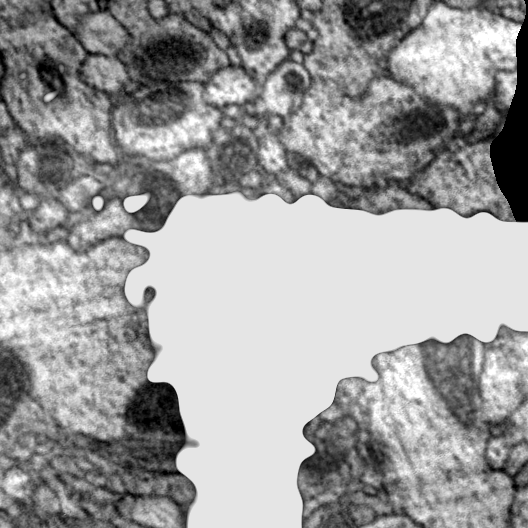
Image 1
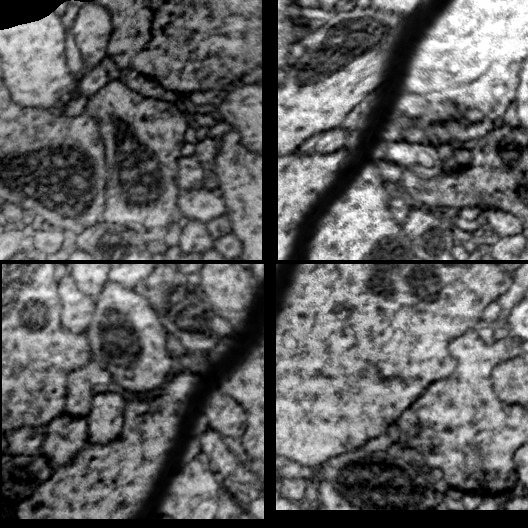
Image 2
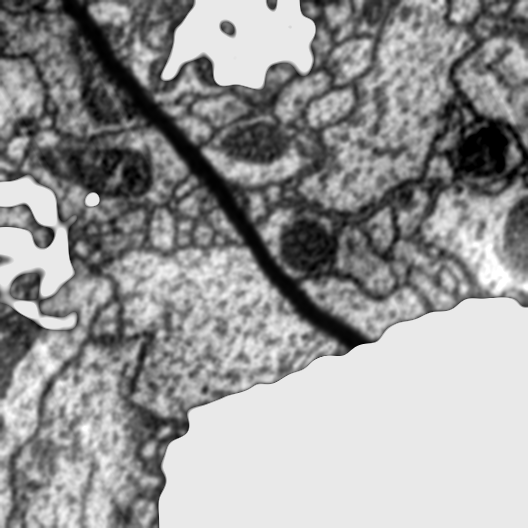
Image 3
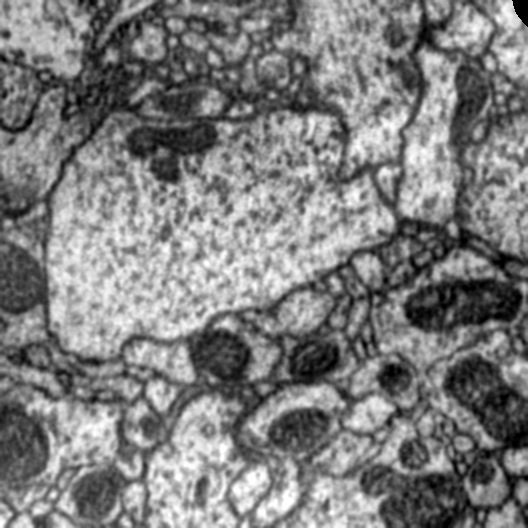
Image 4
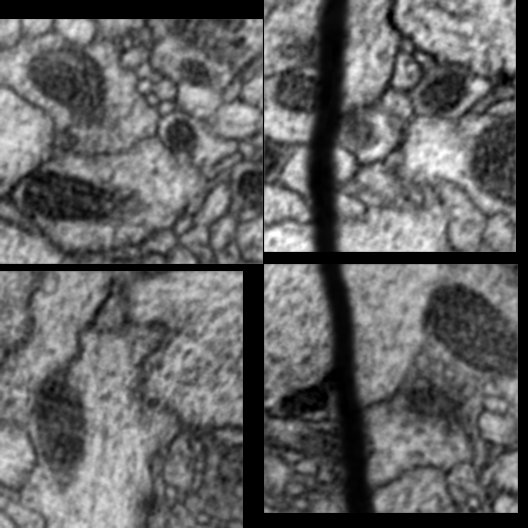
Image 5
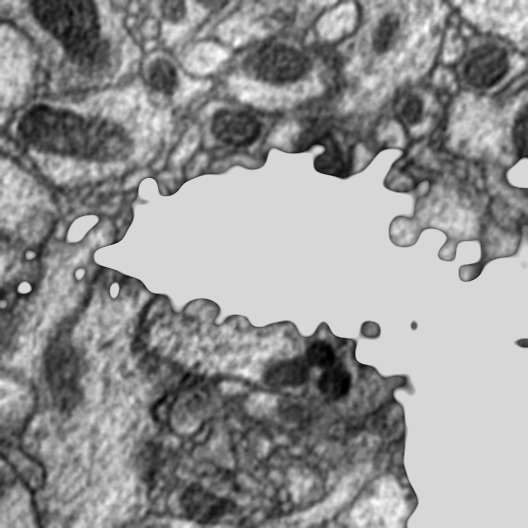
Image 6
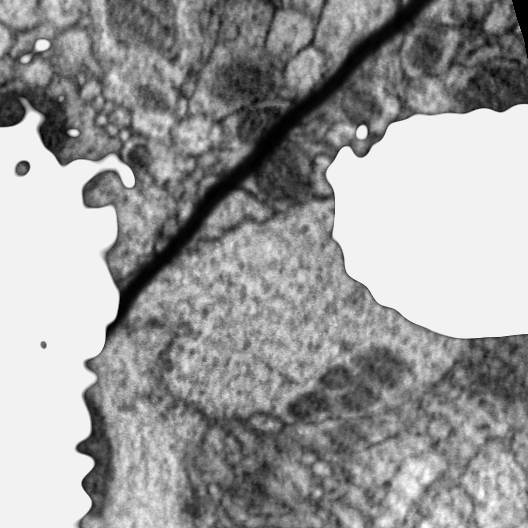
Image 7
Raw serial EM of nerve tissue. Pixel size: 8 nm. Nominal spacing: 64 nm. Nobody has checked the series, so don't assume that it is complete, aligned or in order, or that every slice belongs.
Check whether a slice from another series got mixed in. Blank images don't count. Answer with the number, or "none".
none

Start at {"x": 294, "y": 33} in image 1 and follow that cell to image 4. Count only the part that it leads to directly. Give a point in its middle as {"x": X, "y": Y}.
{"x": 426, "y": 426}

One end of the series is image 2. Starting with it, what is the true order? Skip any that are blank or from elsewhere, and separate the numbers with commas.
2, 3, 4, 6, 5, 7, 1

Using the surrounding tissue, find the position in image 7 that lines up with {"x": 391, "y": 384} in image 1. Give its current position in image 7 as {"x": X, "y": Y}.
{"x": 146, "y": 442}

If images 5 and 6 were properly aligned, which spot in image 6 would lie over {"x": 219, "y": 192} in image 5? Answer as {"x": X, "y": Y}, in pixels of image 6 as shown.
{"x": 193, "y": 129}

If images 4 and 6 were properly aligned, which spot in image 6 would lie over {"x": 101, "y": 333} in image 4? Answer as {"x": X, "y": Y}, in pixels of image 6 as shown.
{"x": 431, "y": 217}

